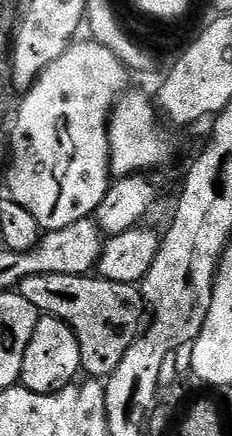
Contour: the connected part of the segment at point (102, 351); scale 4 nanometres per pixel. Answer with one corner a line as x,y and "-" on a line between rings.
36,274
24,278
16,291
28,298
39,313
60,318
73,330
82,347
82,372
90,378
109,378
116,366
124,362
128,346
138,339
144,324
141,291
135,285
108,282
94,274

